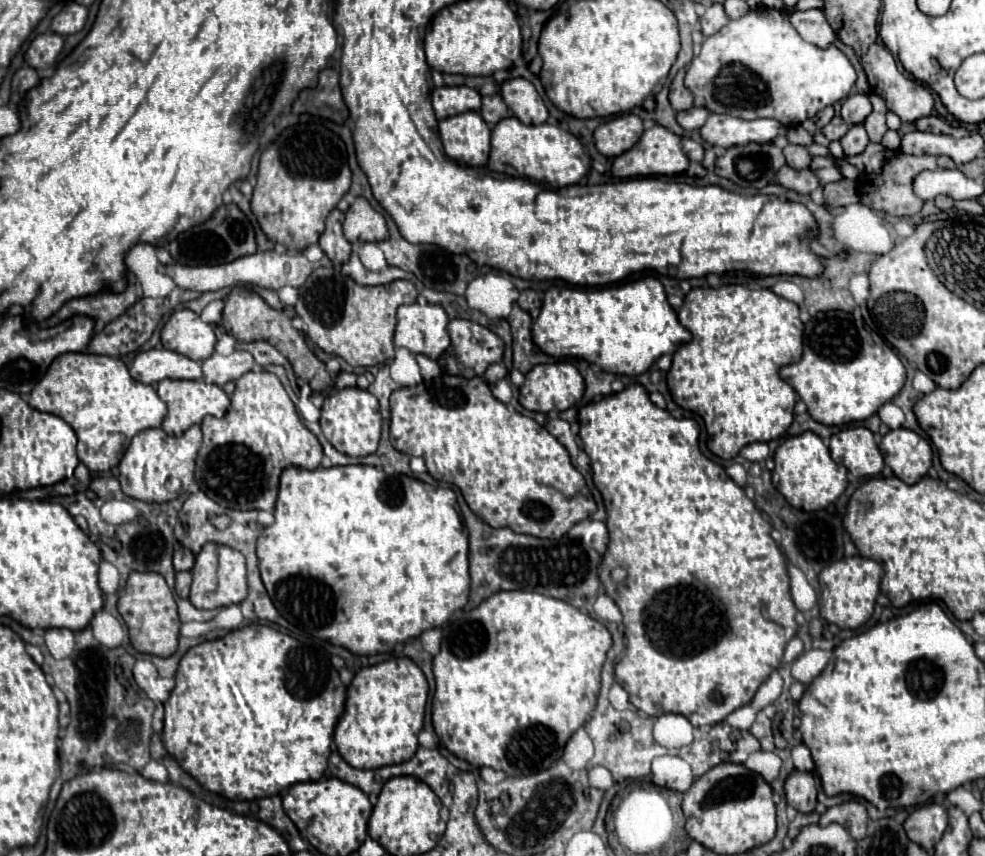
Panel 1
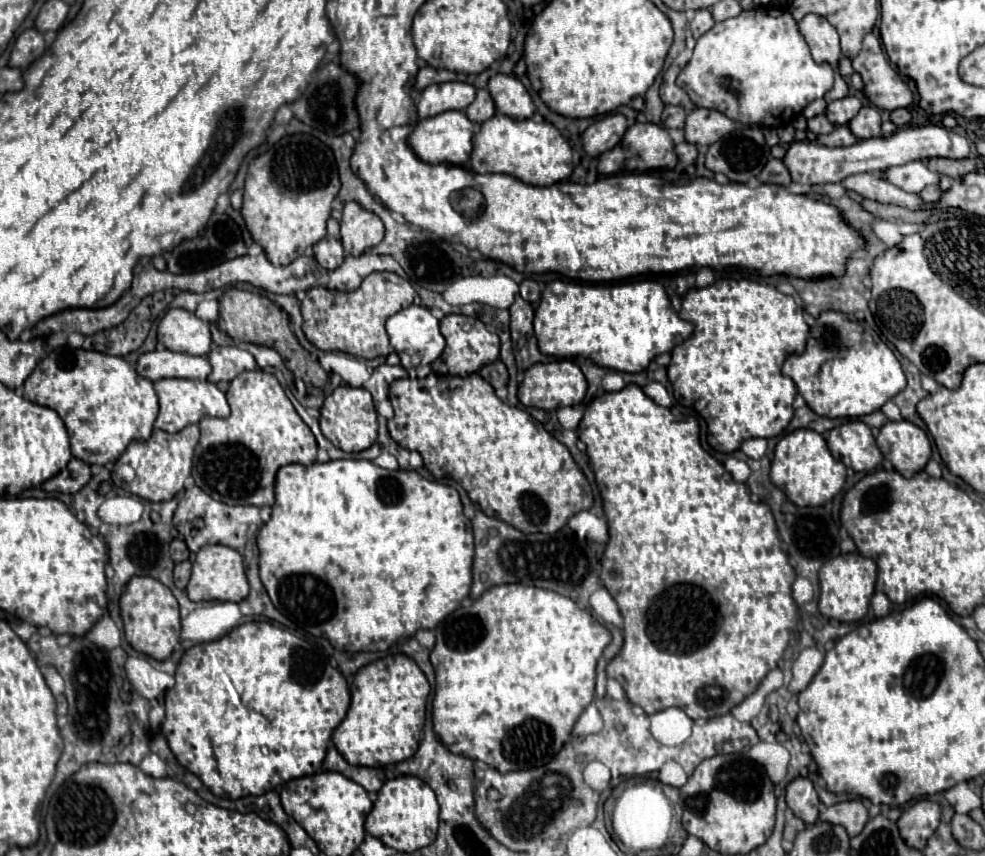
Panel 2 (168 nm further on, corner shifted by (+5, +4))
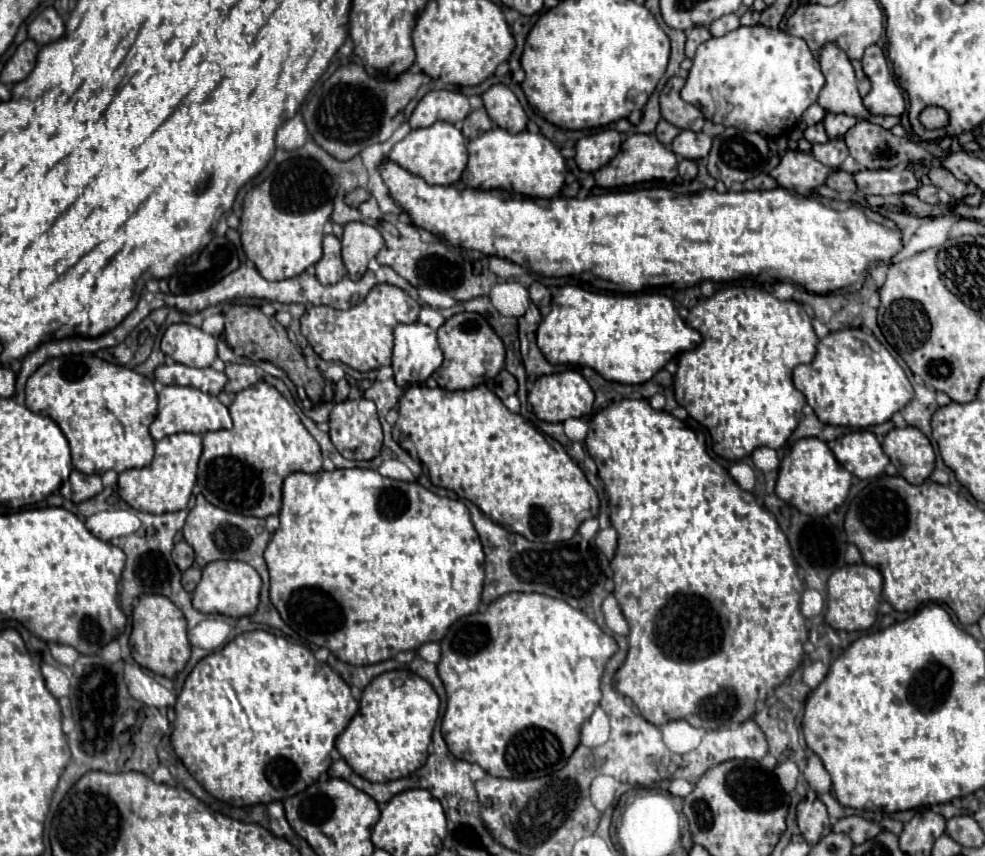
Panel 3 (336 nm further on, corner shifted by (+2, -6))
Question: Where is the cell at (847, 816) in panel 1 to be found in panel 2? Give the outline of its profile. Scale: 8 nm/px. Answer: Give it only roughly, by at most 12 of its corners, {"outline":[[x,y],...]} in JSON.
{"outline":[[859,800],[835,804],[819,820],[845,826],[857,836],[867,824],[867,808]]}

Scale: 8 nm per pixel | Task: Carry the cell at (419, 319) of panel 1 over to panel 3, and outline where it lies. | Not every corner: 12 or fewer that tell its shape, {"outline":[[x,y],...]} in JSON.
{"outline":[[394,328],[394,380],[426,380],[442,364],[436,330]]}

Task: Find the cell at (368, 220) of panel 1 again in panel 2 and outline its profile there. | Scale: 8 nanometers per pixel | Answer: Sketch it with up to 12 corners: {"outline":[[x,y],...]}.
{"outline":[[357,202],[345,204],[341,244],[361,256],[383,240],[383,222]]}

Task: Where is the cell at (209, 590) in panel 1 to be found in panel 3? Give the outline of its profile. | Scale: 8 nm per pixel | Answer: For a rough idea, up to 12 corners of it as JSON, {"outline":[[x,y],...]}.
{"outline":[[250,564],[202,568],[192,604],[232,618],[256,612],[262,580]]}

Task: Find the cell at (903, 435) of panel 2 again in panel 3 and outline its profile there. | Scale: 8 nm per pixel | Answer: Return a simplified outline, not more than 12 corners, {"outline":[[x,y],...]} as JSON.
{"outline":[[892,428],[882,448],[898,474],[922,484],[934,470],[918,428]]}

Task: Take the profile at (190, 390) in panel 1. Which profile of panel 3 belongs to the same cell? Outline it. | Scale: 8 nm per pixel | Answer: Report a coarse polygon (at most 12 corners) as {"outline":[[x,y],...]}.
{"outline":[[160,386],[154,440],[230,430],[228,408],[188,386]]}

